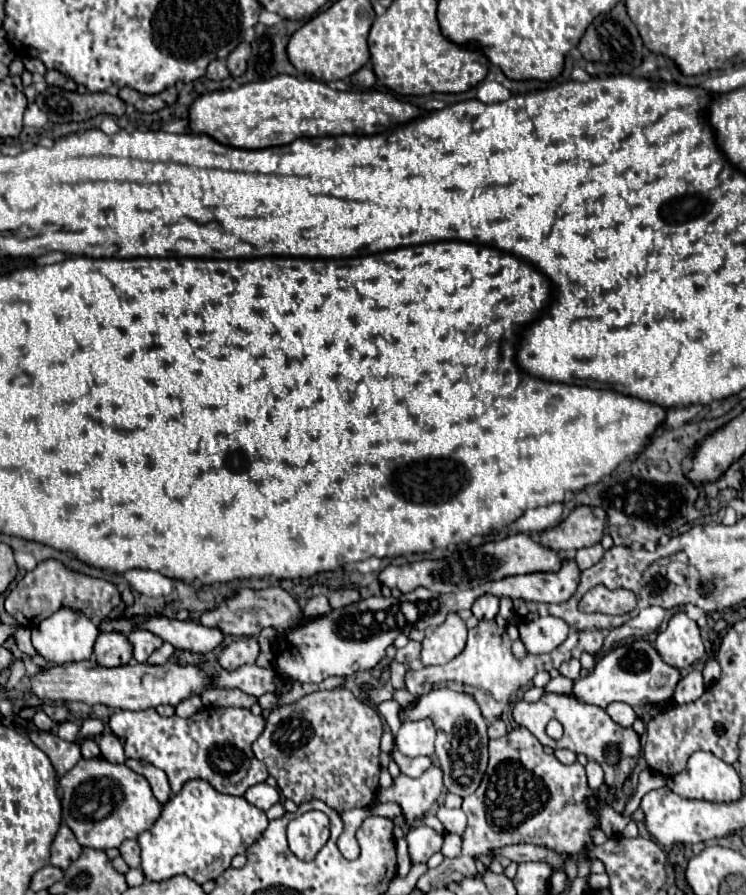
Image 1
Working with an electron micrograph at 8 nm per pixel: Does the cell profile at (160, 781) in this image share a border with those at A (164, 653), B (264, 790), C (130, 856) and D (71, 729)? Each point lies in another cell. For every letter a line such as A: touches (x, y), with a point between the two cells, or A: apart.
A: apart
B: apart
C: apart
D: apart

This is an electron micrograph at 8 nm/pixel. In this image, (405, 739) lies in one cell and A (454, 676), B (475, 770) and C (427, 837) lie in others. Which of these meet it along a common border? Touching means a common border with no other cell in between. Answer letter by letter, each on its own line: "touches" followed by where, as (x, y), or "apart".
A: apart
B: touches (433, 724)
C: apart

